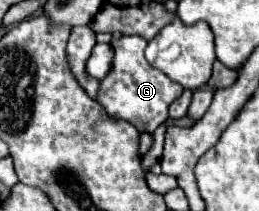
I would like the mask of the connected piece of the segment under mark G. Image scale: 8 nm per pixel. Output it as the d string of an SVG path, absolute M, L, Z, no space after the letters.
M136 35L114 39L112 41L112 47L114 47L112 69L106 75L106 79L100 81L100 91L98 91L98 103L102 103L106 113L112 117L130 121L140 133L142 131L152 133L158 125L162 125L168 119L170 103L178 99L184 91L182 85L170 81L162 71L148 65L148 61L144 59L146 45L148 41Z

